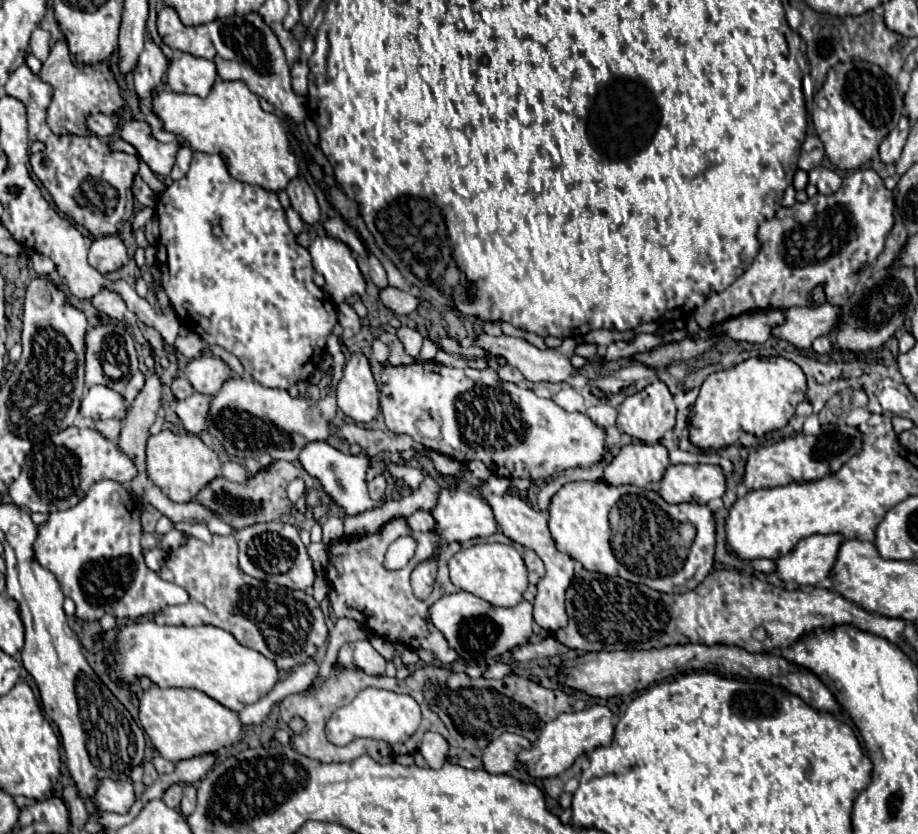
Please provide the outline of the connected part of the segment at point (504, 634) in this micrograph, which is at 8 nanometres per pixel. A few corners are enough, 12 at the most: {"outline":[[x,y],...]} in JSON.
{"outline":[[456,592],[430,610],[466,664],[494,660],[534,634],[532,604]]}

